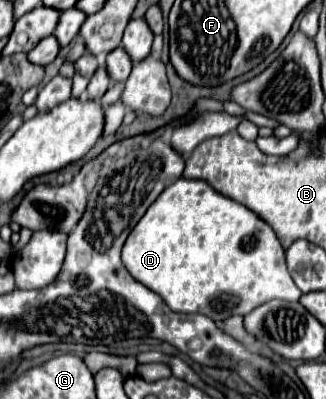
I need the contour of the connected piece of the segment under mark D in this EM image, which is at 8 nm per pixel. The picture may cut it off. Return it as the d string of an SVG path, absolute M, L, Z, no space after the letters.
M180 178L152 202L122 248L122 264L130 276L156 292L170 310L184 314L198 312L214 322L230 318L232 314L246 316L254 308L276 298L294 302L302 296L286 270L284 248L274 230L246 206L218 194L202 180Z

